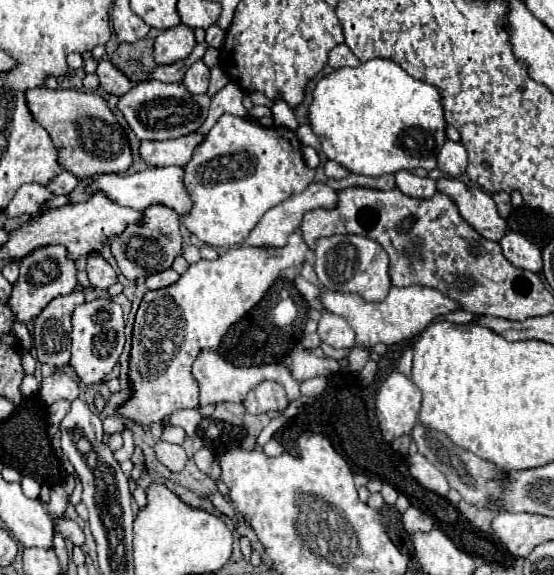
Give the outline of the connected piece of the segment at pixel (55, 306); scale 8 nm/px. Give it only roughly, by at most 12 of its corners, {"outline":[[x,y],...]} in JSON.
{"outline":[[82,291],[58,296],[34,318],[36,360],[70,362],[70,318]]}

